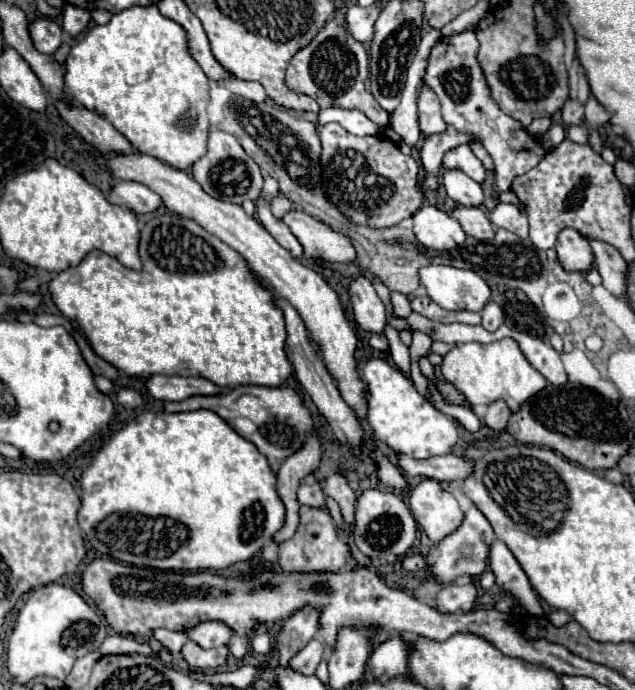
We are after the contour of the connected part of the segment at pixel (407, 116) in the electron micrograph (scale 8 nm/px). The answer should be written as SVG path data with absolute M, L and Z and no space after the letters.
M435 28L423 36L419 50L417 50L417 56L415 56L413 64L409 66L409 74L407 74L407 82L405 82L405 88L401 94L401 102L399 102L397 110L391 114L391 126L409 146L415 146L421 138L419 120L417 120L417 90L423 84L421 78L425 76L429 52L439 40L441 40L441 32Z

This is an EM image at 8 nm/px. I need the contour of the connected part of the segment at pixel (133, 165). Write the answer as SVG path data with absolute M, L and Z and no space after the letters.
M133 154L133 158L101 156L99 162L105 164L107 168L111 168L113 174L121 180L135 180L135 182L145 184L147 188L151 188L153 192L157 192L161 196L161 200L169 212L175 212L183 218L195 220L207 232L215 234L219 240L223 240L227 246L231 246L235 252L239 252L247 260L249 268L255 274L259 274L265 282L269 282L273 286L273 290L299 312L311 340L319 348L319 354L321 354L329 374L337 380L337 388L343 394L345 402L349 402L349 406L353 406L353 410L359 418L365 418L365 384L361 382L361 376L355 370L355 366L357 366L355 332L351 330L349 322L345 320L345 314L343 314L343 308L341 308L341 302L339 302L335 290L315 270L297 262L285 248L281 248L277 244L277 240L265 230L265 226L261 222L257 222L253 216L247 216L239 204L223 202L223 200L209 196L183 170L167 166L149 154Z

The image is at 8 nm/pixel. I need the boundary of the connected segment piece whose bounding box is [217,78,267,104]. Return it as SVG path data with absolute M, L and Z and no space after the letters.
M227 78L227 80L217 80L219 86L231 90L233 94L241 96L241 98L247 98L251 102L265 102L265 90L261 90L261 84L259 82L237 82L235 78Z

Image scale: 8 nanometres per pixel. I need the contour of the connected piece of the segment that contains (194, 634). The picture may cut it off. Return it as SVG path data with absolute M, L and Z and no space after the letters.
M201 622L195 628L185 630L189 640L199 644L201 648L215 648L215 646L225 646L229 642L229 628L223 622Z

